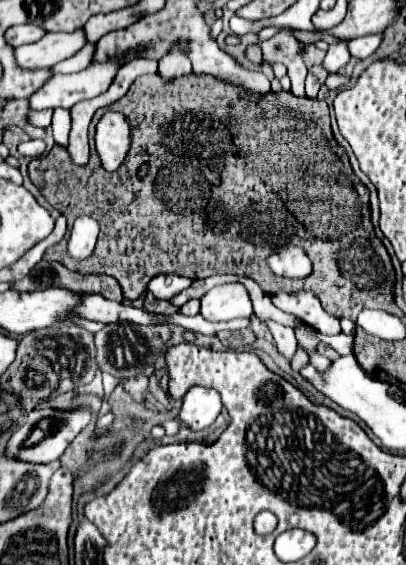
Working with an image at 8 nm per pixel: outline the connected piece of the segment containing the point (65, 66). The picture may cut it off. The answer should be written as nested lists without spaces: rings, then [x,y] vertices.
[[[85,44],[75,56],[59,62],[51,72],[53,74],[69,74],[69,72],[79,72],[79,70],[87,68],[89,62],[91,62],[91,58],[93,58],[93,50],[95,50],[93,44]]]

